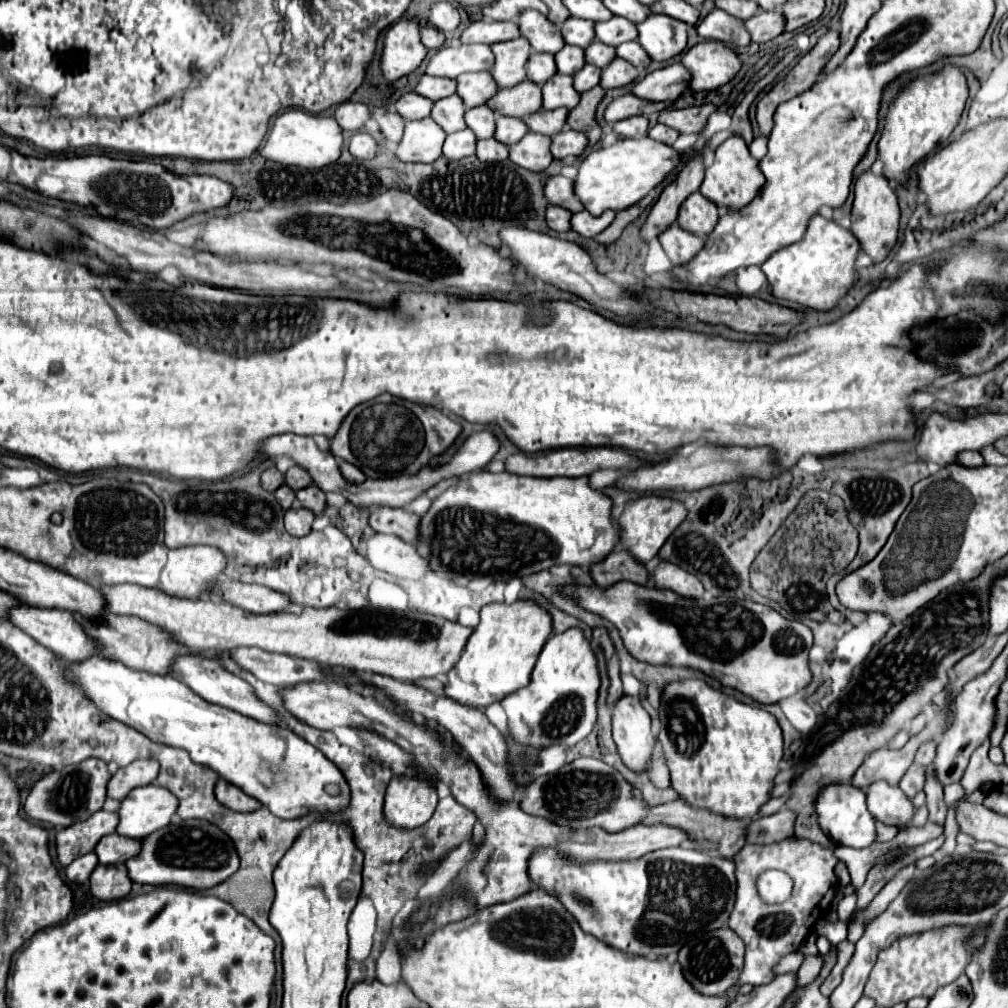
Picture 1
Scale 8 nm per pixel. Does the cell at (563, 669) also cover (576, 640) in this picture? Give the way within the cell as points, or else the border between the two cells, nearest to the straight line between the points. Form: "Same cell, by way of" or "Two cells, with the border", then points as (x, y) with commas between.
Same cell, by way of (563, 655)

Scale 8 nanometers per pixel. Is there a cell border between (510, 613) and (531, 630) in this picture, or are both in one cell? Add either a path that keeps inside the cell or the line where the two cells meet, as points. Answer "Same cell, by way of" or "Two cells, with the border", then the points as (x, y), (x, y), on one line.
Same cell, by way of (515, 634)

